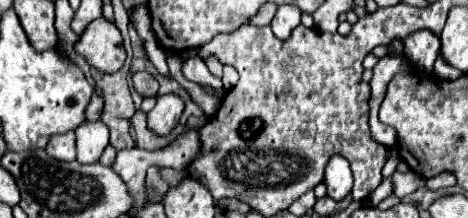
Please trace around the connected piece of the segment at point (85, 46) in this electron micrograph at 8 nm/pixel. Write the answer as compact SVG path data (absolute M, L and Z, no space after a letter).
M106 18L88 24L88 28L74 44L74 50L102 74L118 72L126 60L126 50L122 46L120 30Z

